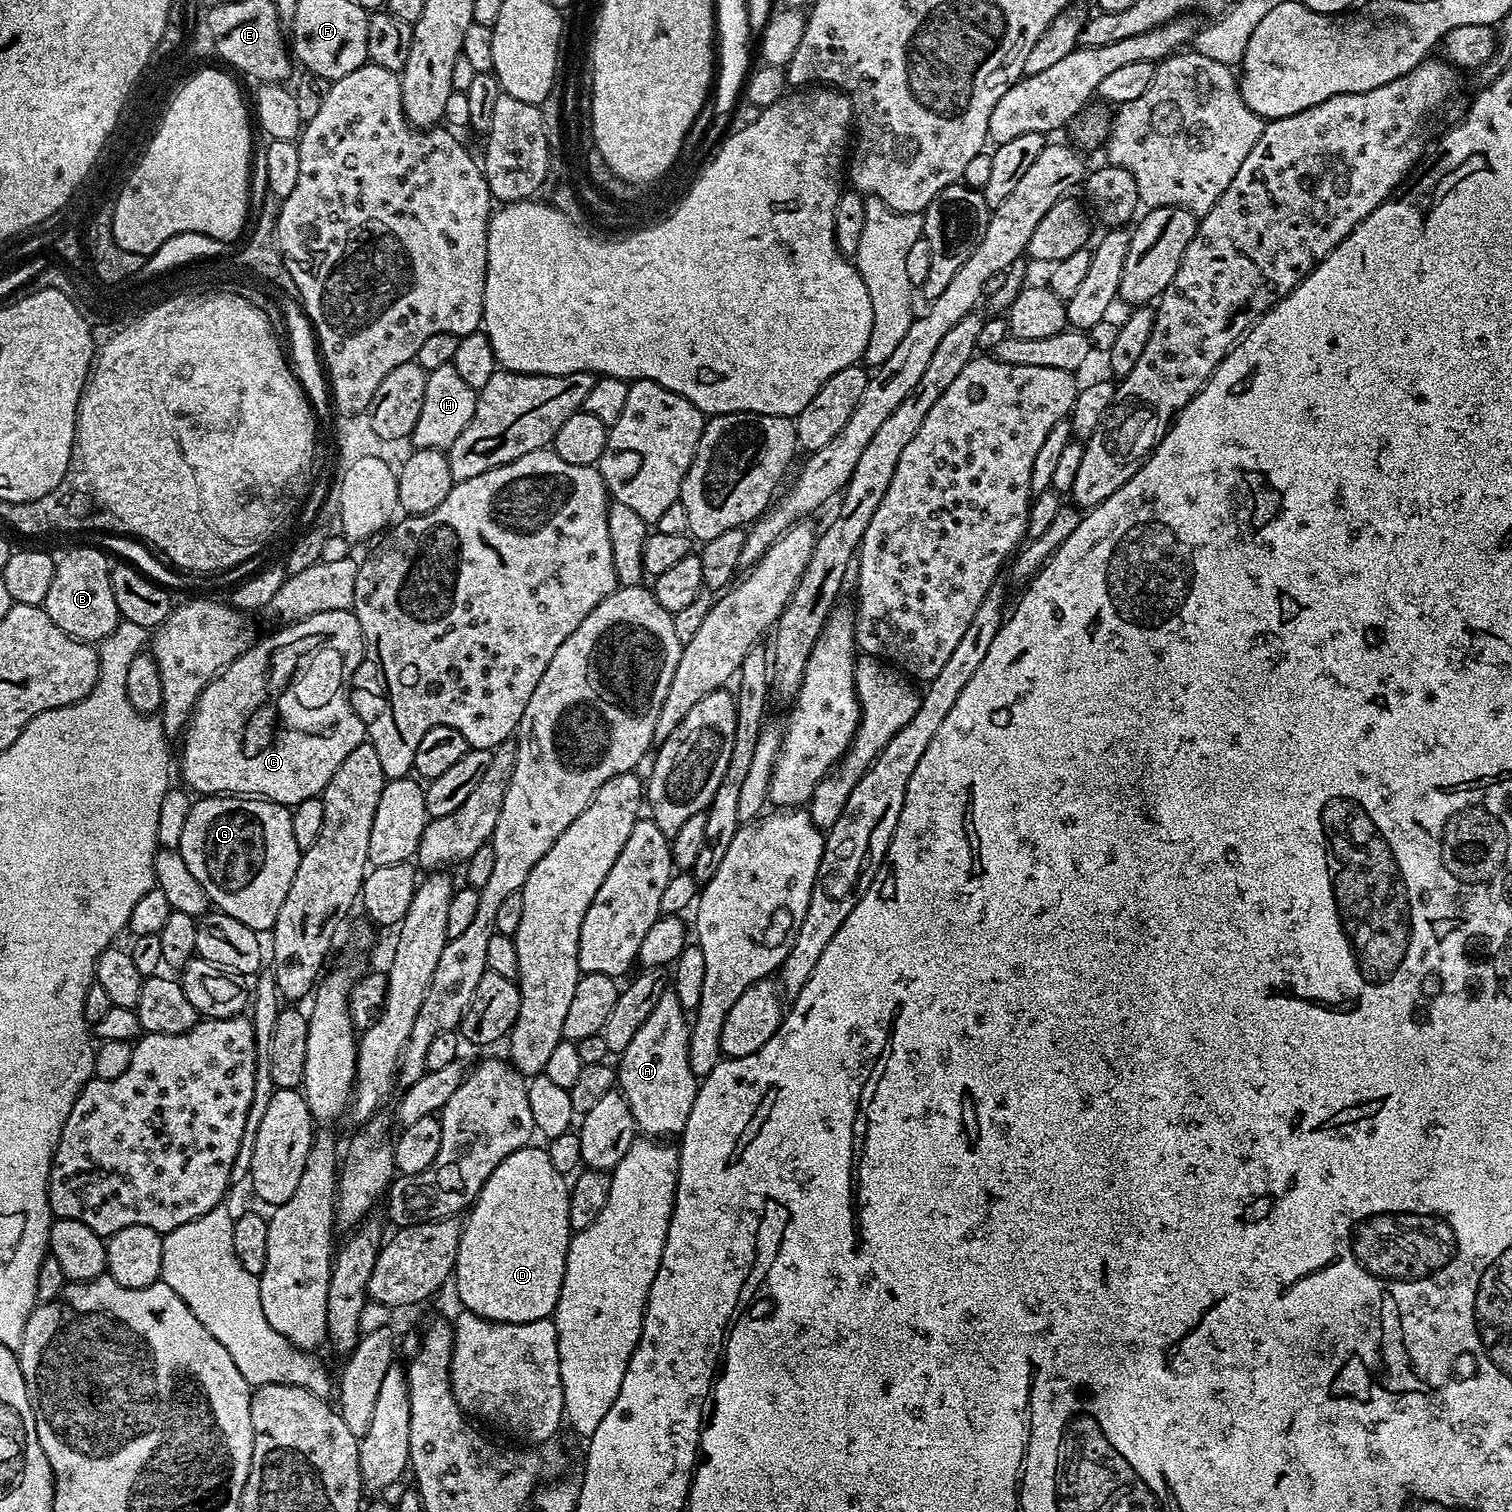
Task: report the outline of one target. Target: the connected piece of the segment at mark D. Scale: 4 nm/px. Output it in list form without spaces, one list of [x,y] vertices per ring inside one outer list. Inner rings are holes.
[[[529,1146],[514,1150],[486,1178],[472,1207],[467,1209],[458,1242],[454,1271],[456,1296],[467,1311],[494,1322],[534,1322],[549,1319],[556,1311],[558,1294],[566,1270],[568,1242],[574,1233],[570,1226],[569,1181],[550,1163],[547,1147]]]

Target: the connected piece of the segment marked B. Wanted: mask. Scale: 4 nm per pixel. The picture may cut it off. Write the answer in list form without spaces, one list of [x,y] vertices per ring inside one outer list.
[[[72,548],[56,560],[54,578],[50,578],[50,590],[46,590],[42,605],[54,626],[75,640],[85,642],[105,640],[121,621],[118,602],[114,602],[114,590],[110,590],[112,564],[109,557],[96,548]]]

